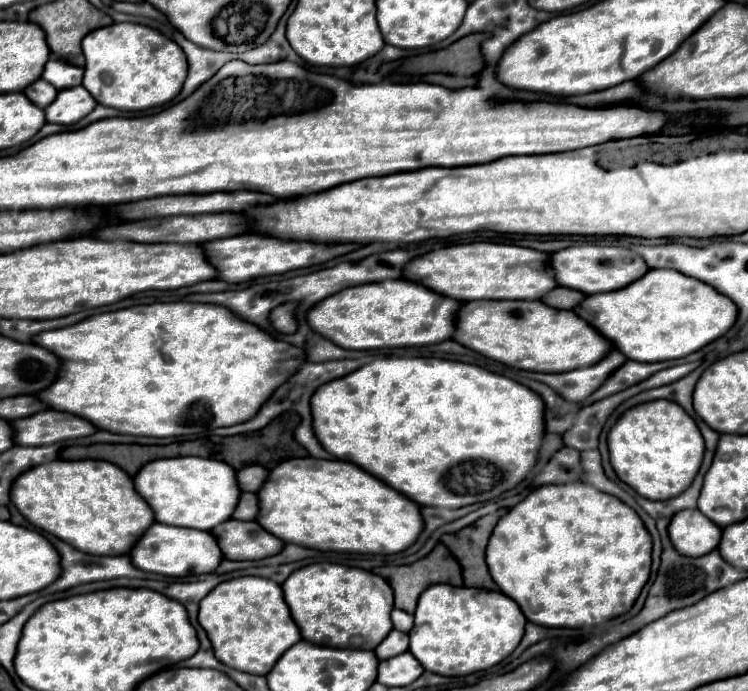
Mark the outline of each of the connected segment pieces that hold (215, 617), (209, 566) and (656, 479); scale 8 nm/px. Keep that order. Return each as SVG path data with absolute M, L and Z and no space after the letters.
M239 577L219 583L201 601L199 625L207 631L215 657L221 663L251 675L267 675L277 659L301 641L299 627L291 619L281 587L263 577Z
M153 523L151 531L147 531L147 535L143 535L143 539L135 545L135 551L131 551L129 557L135 563L135 567L139 567L143 571L167 575L167 577L213 573L219 567L219 563L223 561L223 553L219 551L219 545L209 531L173 527L173 525L165 525L165 523Z
M659 399L625 411L609 431L609 455L617 477L651 501L683 493L699 473L705 445L695 421L673 401Z

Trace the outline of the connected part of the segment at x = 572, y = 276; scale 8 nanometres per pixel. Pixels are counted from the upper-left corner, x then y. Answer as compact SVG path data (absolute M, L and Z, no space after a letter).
M579 245L579 247L561 249L553 253L551 267L555 267L555 279L559 279L559 285L585 291L585 295L623 289L631 285L635 279L641 279L649 271L641 255L637 255L631 249L613 247L613 245Z

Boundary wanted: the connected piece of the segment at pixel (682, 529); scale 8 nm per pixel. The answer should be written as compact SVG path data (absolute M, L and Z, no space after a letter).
M699 509L679 511L669 525L673 547L685 557L701 557L711 553L721 539L721 529L711 523Z

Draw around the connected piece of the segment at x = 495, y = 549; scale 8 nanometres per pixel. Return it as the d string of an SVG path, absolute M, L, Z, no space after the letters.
M589 483L543 485L497 523L487 545L487 565L499 589L521 607L531 623L545 627L593 627L633 607L649 579L651 535L629 505L597 491Z

